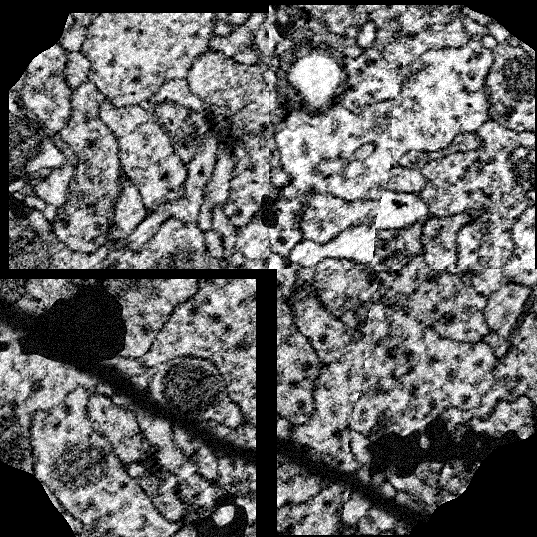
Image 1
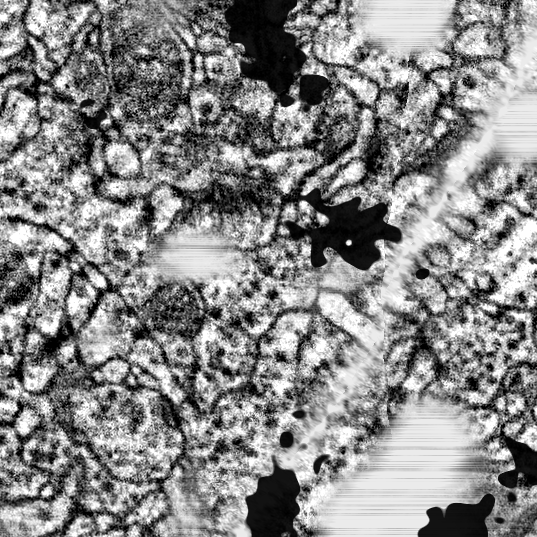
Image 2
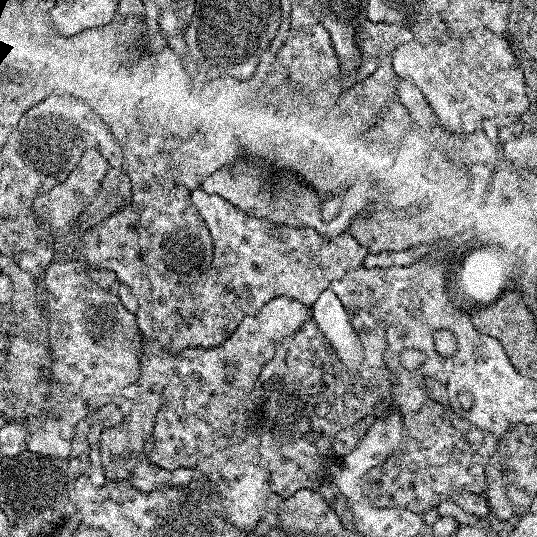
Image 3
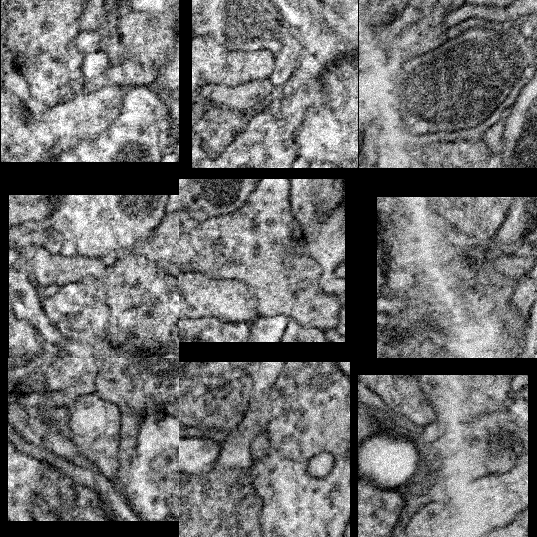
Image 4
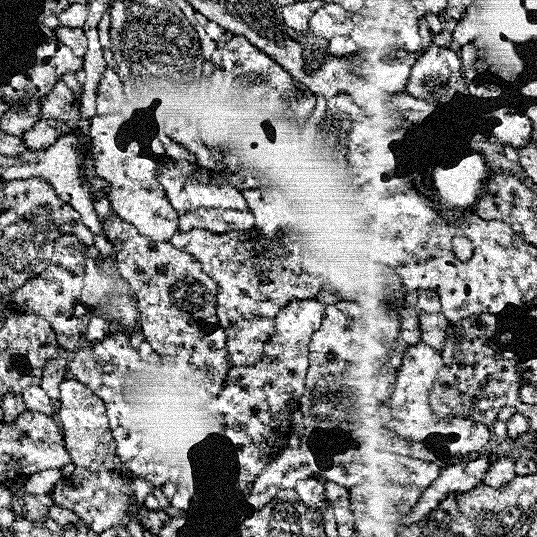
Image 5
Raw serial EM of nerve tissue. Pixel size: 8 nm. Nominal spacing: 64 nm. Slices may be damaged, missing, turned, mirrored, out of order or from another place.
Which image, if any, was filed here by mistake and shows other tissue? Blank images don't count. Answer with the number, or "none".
none

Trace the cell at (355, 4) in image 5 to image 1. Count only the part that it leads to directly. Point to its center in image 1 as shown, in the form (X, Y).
(77, 69)

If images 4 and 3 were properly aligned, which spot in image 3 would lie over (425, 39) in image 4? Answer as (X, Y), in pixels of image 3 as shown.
(181, 12)

